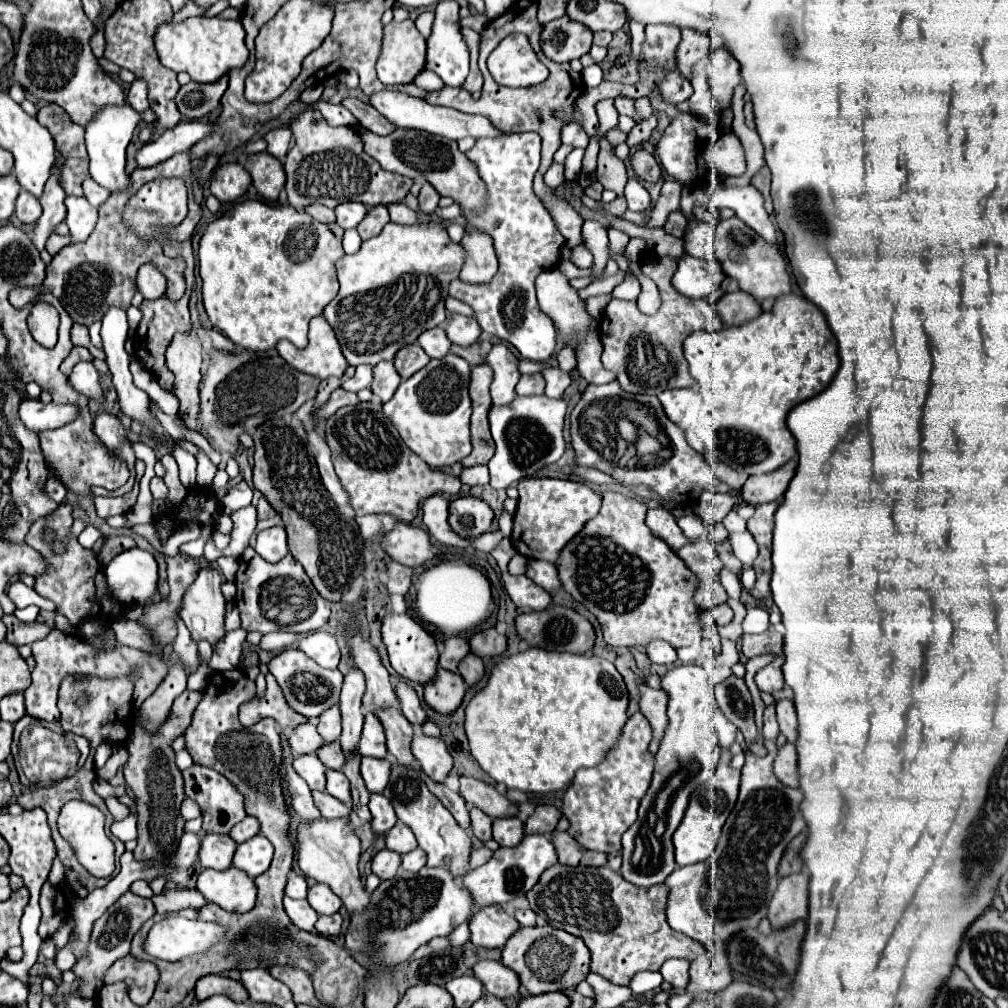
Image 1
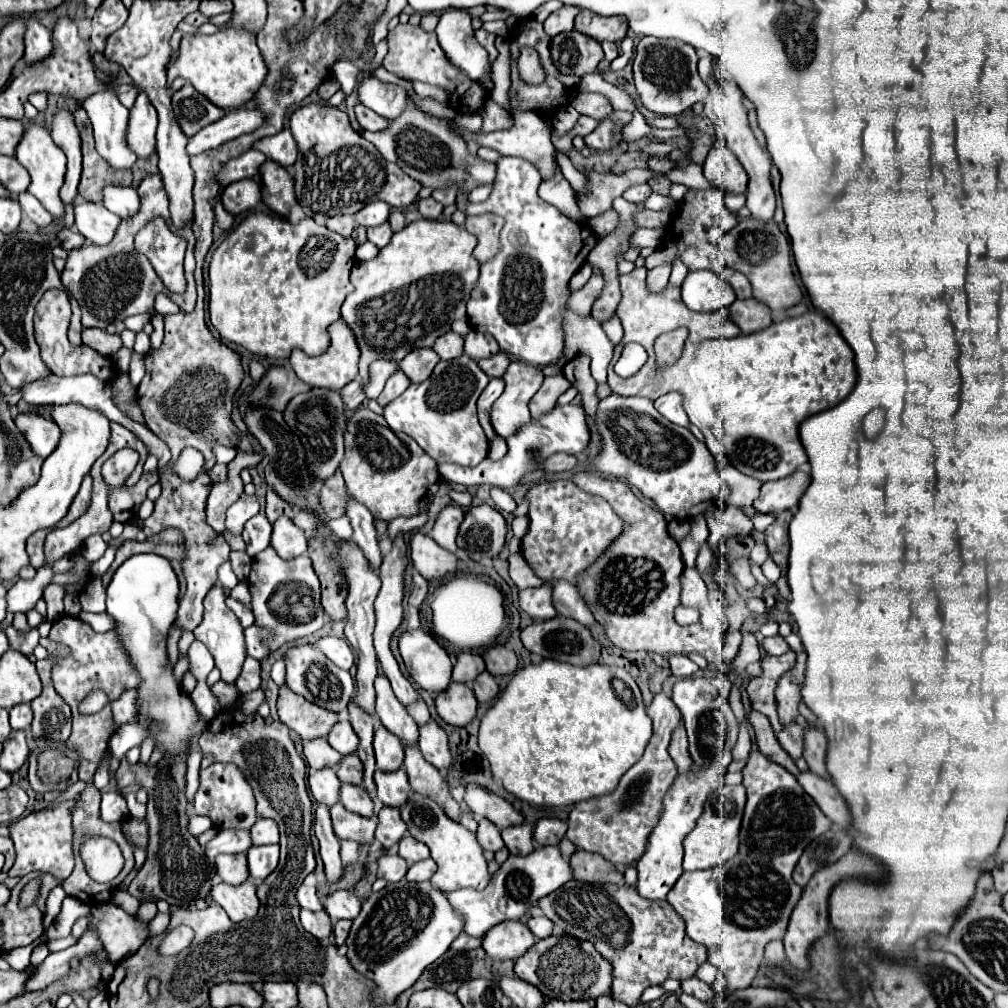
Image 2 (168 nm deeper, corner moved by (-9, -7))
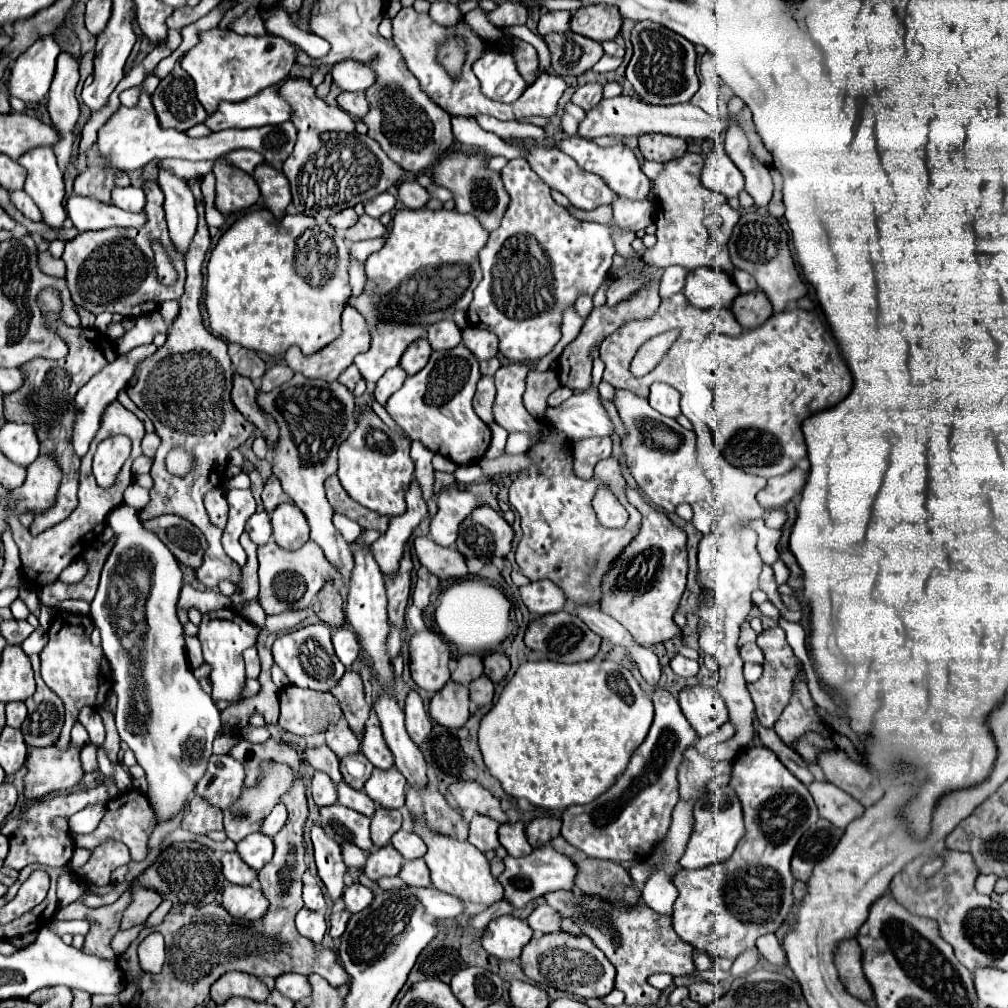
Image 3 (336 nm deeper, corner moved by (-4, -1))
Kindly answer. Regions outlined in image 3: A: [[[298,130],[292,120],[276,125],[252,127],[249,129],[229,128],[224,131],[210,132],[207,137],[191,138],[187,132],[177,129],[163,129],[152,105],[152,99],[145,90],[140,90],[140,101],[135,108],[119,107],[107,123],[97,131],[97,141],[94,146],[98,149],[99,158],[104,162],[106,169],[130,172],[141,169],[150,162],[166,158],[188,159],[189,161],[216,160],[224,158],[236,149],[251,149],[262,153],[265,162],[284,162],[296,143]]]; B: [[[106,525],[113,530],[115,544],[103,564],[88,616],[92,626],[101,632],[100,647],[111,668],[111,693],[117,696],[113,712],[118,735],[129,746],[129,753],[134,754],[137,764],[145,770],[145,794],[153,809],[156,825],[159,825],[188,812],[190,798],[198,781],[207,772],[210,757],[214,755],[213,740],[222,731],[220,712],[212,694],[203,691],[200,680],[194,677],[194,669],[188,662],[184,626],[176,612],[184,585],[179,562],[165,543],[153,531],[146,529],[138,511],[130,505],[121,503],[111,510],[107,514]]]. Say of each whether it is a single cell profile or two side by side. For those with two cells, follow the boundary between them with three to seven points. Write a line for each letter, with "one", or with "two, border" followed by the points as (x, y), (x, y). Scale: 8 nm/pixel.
A: one
B: one

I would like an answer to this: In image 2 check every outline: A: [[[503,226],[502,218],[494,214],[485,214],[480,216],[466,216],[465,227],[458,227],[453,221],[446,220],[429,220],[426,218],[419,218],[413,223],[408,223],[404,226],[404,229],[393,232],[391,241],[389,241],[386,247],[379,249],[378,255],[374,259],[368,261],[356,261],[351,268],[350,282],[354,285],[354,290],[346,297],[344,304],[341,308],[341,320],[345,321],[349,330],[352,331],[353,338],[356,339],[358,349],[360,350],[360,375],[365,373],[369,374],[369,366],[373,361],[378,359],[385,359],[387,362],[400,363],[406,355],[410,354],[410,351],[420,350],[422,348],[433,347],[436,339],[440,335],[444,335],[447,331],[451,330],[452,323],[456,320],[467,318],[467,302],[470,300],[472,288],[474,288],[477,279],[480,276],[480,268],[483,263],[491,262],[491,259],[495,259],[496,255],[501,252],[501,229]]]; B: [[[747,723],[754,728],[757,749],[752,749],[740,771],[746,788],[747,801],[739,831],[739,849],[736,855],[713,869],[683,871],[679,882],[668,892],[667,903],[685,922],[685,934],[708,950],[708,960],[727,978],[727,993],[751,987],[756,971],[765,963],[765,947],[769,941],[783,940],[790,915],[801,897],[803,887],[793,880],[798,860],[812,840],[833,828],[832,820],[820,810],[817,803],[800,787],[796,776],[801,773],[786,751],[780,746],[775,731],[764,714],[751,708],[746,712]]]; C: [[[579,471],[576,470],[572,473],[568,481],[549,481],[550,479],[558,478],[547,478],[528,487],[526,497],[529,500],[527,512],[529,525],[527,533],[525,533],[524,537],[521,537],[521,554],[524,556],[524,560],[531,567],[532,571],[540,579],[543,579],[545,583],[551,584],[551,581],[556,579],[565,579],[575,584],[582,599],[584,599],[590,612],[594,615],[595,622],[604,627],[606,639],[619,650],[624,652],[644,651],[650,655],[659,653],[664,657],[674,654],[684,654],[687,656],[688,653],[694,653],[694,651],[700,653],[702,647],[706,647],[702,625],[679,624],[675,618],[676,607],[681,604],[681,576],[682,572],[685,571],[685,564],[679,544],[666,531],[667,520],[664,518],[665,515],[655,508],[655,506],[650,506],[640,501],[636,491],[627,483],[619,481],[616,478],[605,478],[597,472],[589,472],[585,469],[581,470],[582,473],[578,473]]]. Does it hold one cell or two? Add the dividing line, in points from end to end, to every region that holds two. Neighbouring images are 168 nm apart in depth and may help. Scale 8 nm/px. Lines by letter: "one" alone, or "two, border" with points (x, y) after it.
A: two, border (465, 227), (475, 237), (476, 244), (473, 248), (472, 257), (480, 266)
B: two, border (756, 749), (776, 762), (795, 776)
C: two, border (570, 478), (583, 490), (601, 496), (622, 523), (621, 531), (576, 576), (576, 584)

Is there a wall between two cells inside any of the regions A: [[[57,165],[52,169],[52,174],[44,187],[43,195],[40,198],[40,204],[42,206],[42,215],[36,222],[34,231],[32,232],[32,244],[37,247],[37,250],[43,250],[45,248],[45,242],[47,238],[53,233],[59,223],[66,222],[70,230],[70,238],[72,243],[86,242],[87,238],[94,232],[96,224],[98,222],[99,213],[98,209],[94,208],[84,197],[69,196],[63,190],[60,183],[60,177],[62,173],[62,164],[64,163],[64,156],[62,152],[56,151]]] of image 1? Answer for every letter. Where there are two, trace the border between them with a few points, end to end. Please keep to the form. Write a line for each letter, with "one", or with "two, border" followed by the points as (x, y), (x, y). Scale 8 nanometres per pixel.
A: two, border (68, 195), (63, 200), (66, 208), (65, 220)

